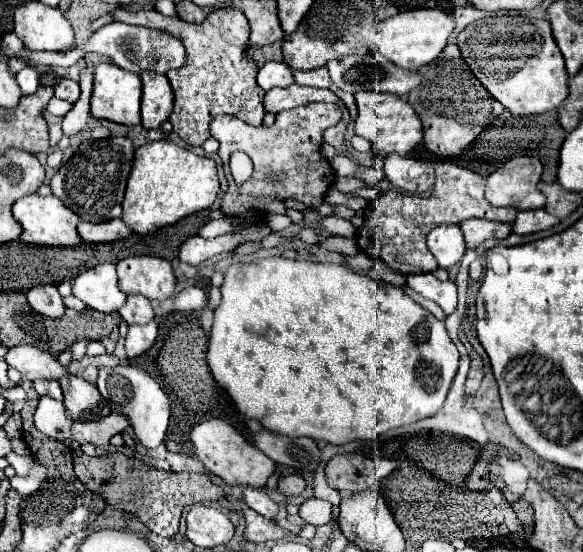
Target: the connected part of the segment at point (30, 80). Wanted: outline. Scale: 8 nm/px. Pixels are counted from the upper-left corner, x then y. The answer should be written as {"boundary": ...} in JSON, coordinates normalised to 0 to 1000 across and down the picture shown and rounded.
{"boundary":[[[43,121],[29,132],[29,150],[33,150],[39,172],[57,172],[67,158],[67,136],[60,132],[57,121]]]}

